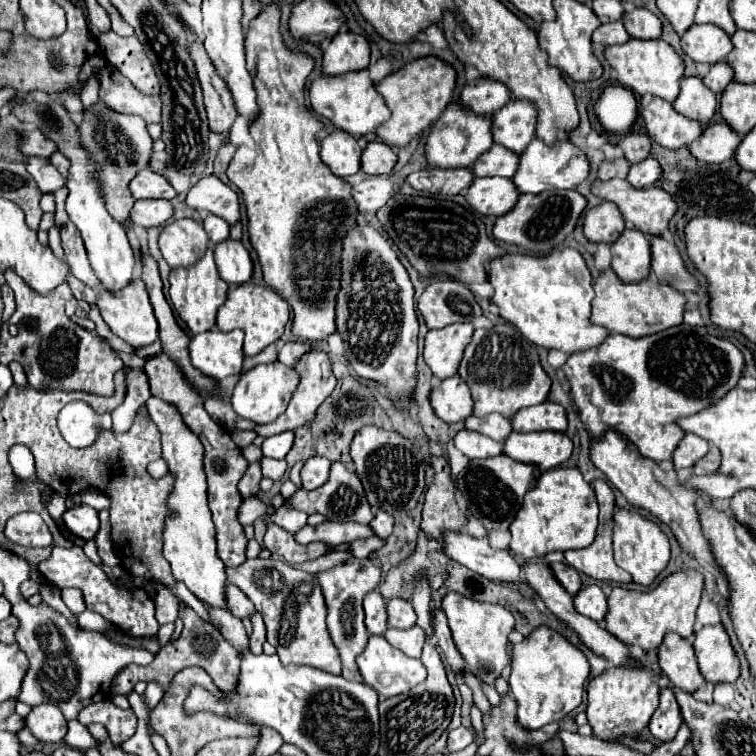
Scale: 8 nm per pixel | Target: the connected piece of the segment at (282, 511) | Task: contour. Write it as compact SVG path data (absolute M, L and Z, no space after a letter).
M284 503L273 514L265 516L265 524L277 524L277 526L285 528L287 532L297 532L307 524L307 514Z

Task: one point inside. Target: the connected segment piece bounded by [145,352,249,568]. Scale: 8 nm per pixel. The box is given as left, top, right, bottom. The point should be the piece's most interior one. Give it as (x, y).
(224, 464)

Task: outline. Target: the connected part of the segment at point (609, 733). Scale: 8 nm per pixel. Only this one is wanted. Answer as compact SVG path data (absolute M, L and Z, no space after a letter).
M647 664L609 668L601 676L593 678L587 686L587 722L593 728L593 736L599 740L615 742L619 736L639 736L649 724L653 712L659 706L659 672L653 672Z

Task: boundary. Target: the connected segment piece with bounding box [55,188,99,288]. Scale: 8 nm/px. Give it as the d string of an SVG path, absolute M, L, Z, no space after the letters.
M61 188L55 192L55 226L61 232L61 244L65 250L65 262L69 264L73 276L81 280L85 286L99 286L99 278L95 272L91 272L91 264L87 260L87 252L83 252L83 240L79 236L79 230L75 224L71 224L67 212L65 212L65 198L67 198L67 188Z

